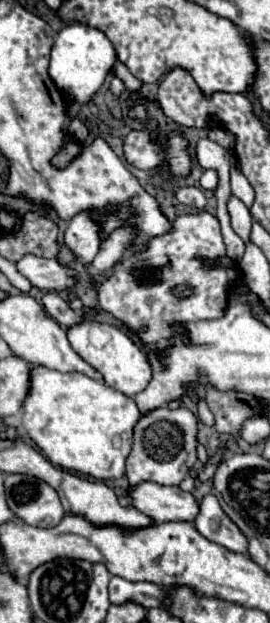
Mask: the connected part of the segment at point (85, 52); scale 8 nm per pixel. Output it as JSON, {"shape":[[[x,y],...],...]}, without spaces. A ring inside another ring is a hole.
{"shape":[[[72,23],[66,25],[52,47],[52,59],[50,59],[50,77],[54,79],[54,83],[62,89],[62,93],[68,97],[68,115],[70,115],[70,125],[68,125],[68,135],[84,141],[90,133],[88,127],[84,125],[84,121],[80,119],[80,109],[94,97],[94,93],[102,87],[108,71],[112,69],[116,61],[116,53],[112,43],[108,41],[108,37],[94,29],[88,27],[84,23]]]}

